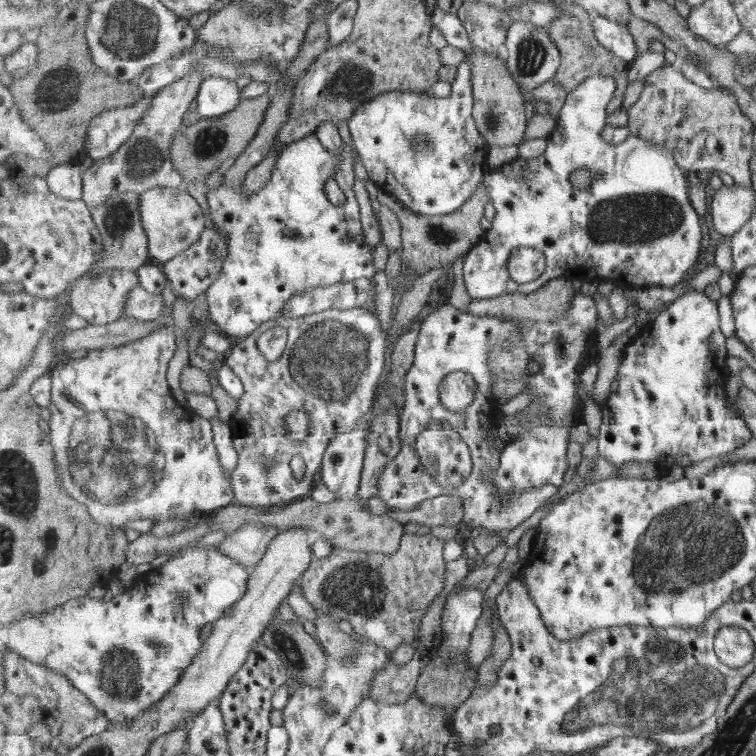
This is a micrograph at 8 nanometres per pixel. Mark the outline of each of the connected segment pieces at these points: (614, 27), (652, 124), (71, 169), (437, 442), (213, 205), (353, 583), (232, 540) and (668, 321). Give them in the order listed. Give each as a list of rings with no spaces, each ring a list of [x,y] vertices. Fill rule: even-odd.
[[[594,15],[592,25],[600,43],[624,63],[632,63],[637,56],[637,45],[627,25],[611,21],[603,15]]]
[[[665,64],[647,78],[639,100],[628,113],[631,135],[667,147],[686,172],[721,170],[730,174],[739,186],[753,187],[750,160],[755,125],[743,114],[737,94],[730,89],[700,87],[687,78],[680,64]]]
[[[68,163],[54,166],[45,172],[49,188],[63,198],[78,201],[84,196],[83,168],[79,163]]]
[[[437,421],[429,424],[429,428],[417,434],[415,438],[415,454],[419,461],[425,465],[427,473],[441,485],[441,487],[459,487],[465,483],[473,471],[474,462],[471,460],[469,446],[453,432],[447,421]]]
[[[317,134],[305,136],[301,140],[291,142],[283,148],[279,160],[277,160],[277,166],[273,168],[273,174],[271,174],[271,180],[265,184],[265,186],[258,191],[255,191],[252,195],[244,195],[242,193],[242,187],[230,185],[219,185],[216,189],[207,192],[206,200],[208,202],[208,208],[210,209],[210,215],[213,219],[214,226],[221,232],[228,234],[228,255],[224,262],[219,278],[208,288],[206,292],[207,304],[209,308],[210,318],[213,320],[216,326],[218,326],[226,336],[230,338],[246,336],[248,337],[254,333],[259,327],[265,324],[272,324],[281,322],[282,312],[286,304],[292,300],[296,292],[305,292],[306,290],[313,290],[318,286],[333,286],[334,284],[341,282],[358,281],[359,279],[371,279],[378,273],[377,266],[375,266],[375,256],[370,246],[365,242],[365,234],[363,234],[363,224],[361,224],[361,208],[359,208],[359,201],[353,192],[353,184],[355,184],[354,173],[352,170],[353,158],[358,157],[355,145],[348,145],[343,143],[343,154],[333,154],[329,152],[329,149],[320,141]],[[334,178],[334,181],[338,182],[339,187],[344,192],[346,201],[338,206],[335,206],[329,198],[327,198],[327,192],[325,192],[325,184]],[[238,300],[240,305],[235,308],[233,302]]]
[[[426,530],[421,533],[404,533],[401,546],[395,554],[349,550],[334,546],[332,554],[311,562],[307,574],[303,576],[303,591],[314,608],[330,614],[333,620],[343,619],[353,625],[354,632],[369,641],[382,646],[392,654],[403,643],[415,644],[416,634],[423,616],[437,596],[445,590],[445,542],[435,538]]]
[[[243,525],[237,531],[226,535],[216,549],[252,572],[266,556],[270,542],[279,532],[280,530],[271,526]]]
[[[693,291],[685,293],[673,304],[669,304],[648,326],[645,326],[641,330],[641,336],[639,336],[635,342],[636,344],[634,346],[627,345],[622,365],[619,367],[618,389],[606,400],[603,406],[604,413],[598,439],[599,455],[618,467],[624,462],[653,462],[656,465],[663,464],[666,460],[685,469],[685,467],[691,466],[693,462],[703,462],[703,460],[707,460],[707,458],[715,458],[718,461],[721,456],[727,456],[735,452],[737,448],[741,448],[741,446],[747,444],[751,438],[754,438],[751,430],[749,430],[749,426],[747,426],[747,422],[741,420],[741,416],[739,416],[739,408],[737,408],[734,403],[737,398],[731,398],[731,400],[729,400],[727,396],[726,381],[728,379],[728,373],[726,369],[728,336],[725,336],[721,328],[718,301],[707,298],[703,292]]]

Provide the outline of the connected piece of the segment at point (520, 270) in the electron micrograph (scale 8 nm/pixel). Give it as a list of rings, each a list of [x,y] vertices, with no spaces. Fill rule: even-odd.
[[[521,247],[512,251],[510,270],[518,283],[537,280],[546,271],[546,254],[533,247]]]

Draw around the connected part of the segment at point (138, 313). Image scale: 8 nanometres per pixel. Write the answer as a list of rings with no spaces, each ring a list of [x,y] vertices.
[[[137,285],[129,295],[124,316],[139,320],[155,320],[165,310],[165,300],[160,294],[147,292],[143,285]]]

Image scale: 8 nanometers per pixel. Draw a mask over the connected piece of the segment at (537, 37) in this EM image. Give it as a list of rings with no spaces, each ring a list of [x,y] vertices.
[[[513,21],[506,40],[505,60],[513,79],[526,91],[531,91],[554,79],[562,66],[562,54],[558,43],[553,40],[548,28],[538,27],[532,22]]]

